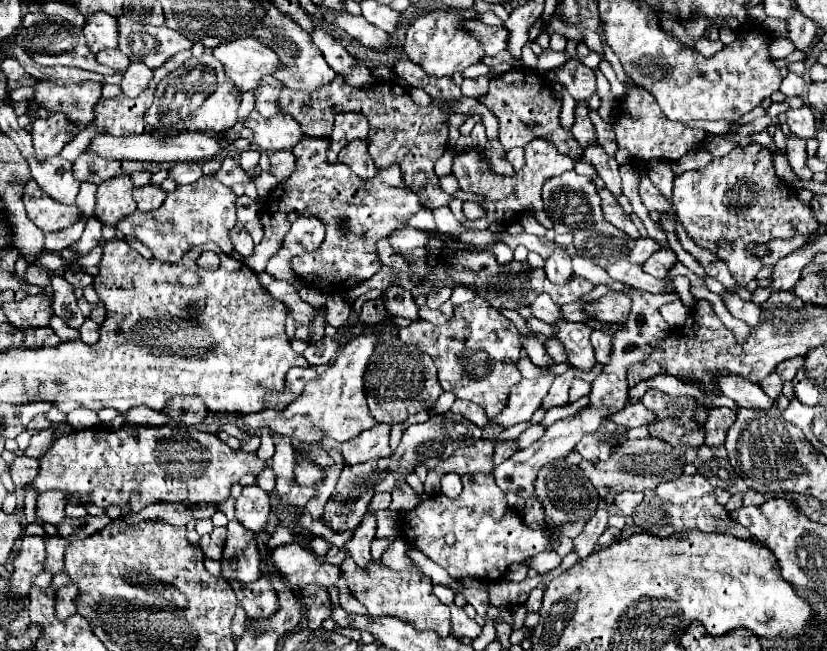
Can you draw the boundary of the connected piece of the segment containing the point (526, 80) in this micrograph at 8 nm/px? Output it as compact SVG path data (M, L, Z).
M521 66L521 68L511 68L505 74L493 76L489 82L489 92L481 96L481 104L485 104L497 118L499 118L499 142L503 144L505 150L525 146L533 138L543 138L551 140L563 154L569 154L573 160L579 160L583 156L583 148L573 140L573 134L565 130L559 122L559 112L561 112L561 100L553 96L551 82L537 70Z

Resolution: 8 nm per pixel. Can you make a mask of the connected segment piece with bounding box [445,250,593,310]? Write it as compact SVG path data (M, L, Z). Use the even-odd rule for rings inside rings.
M489 250L457 254L455 258L451 258L449 264L445 264L445 272L461 284L475 284L477 286L477 296L485 298L497 310L501 310L501 308L519 310L523 306L529 306L535 300L535 296L541 294L541 292L547 292L557 304L567 304L567 302L575 302L579 296L593 290L593 284L585 278L573 278L565 286L555 286L553 282L549 282L549 278L545 276L543 270L529 268L527 264L519 264L515 260L507 266L499 266L495 256Z

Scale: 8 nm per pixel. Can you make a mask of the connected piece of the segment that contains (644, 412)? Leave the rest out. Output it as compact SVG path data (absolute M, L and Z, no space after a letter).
M641 402L625 406L621 412L609 416L609 420L613 420L615 424L627 426L627 428L637 428L637 426L647 426L655 420L655 414L651 410L647 410Z

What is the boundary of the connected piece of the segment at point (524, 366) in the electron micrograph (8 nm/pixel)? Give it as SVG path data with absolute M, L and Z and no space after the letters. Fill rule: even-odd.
M528 357L520 358L517 367L521 372L522 377L526 379L534 380L544 374L542 369L534 365Z

